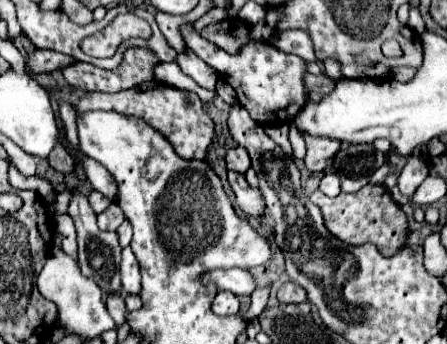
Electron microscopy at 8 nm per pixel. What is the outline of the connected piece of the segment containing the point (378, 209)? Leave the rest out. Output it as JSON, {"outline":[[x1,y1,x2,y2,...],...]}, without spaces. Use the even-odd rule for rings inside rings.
{"outline":[[368,184,362,190,358,190,356,194,340,192,336,198,328,198,320,190,316,190,316,192,312,192,310,200,316,206,320,206,320,210,324,214,326,228,342,242,348,242,348,244,354,244,354,246,370,242,384,256,392,256,396,250,400,250,405,245,408,235,406,216,400,210,400,206,392,200,390,192,384,186]]}

